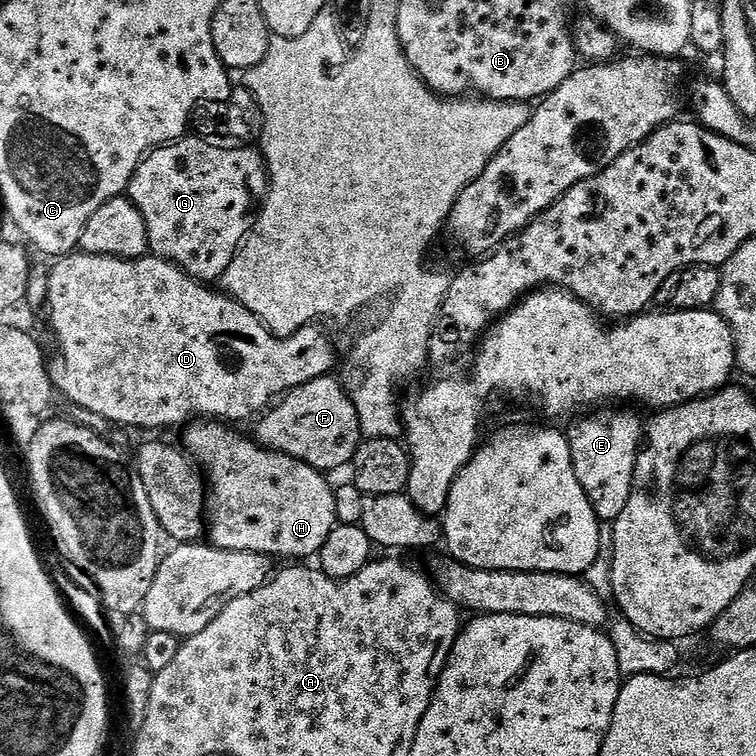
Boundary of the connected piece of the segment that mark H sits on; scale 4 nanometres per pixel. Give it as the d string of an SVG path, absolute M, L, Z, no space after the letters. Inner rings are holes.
M208 422L193 423L187 429L183 444L193 457L201 456L204 460L228 456L228 464L212 464L208 472L206 468L207 479L208 476L212 479L212 500L216 503L211 543L231 552L277 556L284 560L280 562L304 562L307 556L319 554L337 526L334 488L328 485L329 477L309 464L261 448L251 439L232 444L231 438L220 428L223 427Z

